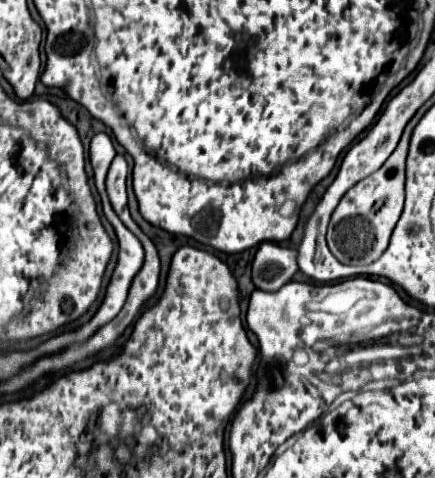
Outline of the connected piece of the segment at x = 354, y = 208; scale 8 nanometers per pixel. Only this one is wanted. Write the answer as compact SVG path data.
M388 160L380 170L360 180L340 200L328 226L328 248L342 264L372 264L388 248L390 234L400 218L404 204L404 166L402 160Z

